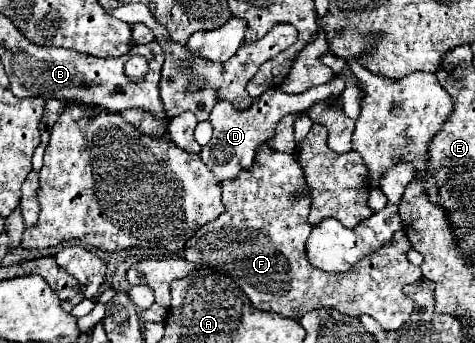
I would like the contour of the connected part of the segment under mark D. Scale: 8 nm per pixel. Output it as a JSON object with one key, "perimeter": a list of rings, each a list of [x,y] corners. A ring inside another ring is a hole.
{"perimeter":[[[333,77],[329,83],[325,85],[317,85],[313,89],[307,89],[305,93],[299,95],[289,95],[283,93],[281,89],[269,89],[265,95],[261,95],[257,101],[253,101],[253,105],[249,109],[235,109],[229,101],[221,101],[213,107],[211,111],[211,125],[213,125],[213,137],[211,141],[201,149],[201,161],[209,167],[209,171],[219,179],[233,179],[239,175],[239,171],[249,169],[253,165],[253,157],[255,157],[255,149],[265,143],[269,139],[269,135],[273,135],[273,127],[277,127],[279,119],[283,119],[285,115],[297,115],[307,111],[313,103],[323,101],[331,95],[341,95],[345,89],[345,83],[341,77]]]}

